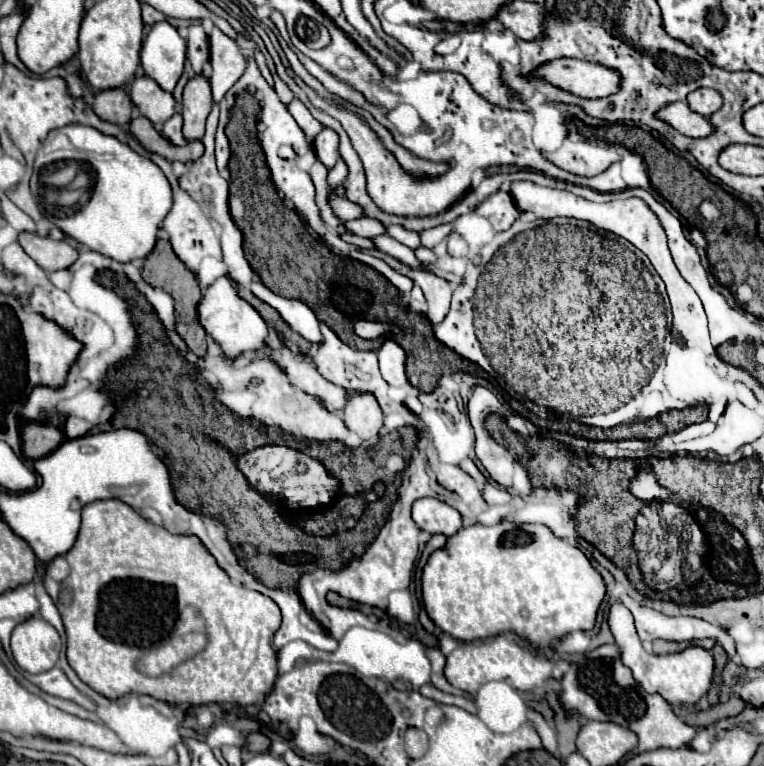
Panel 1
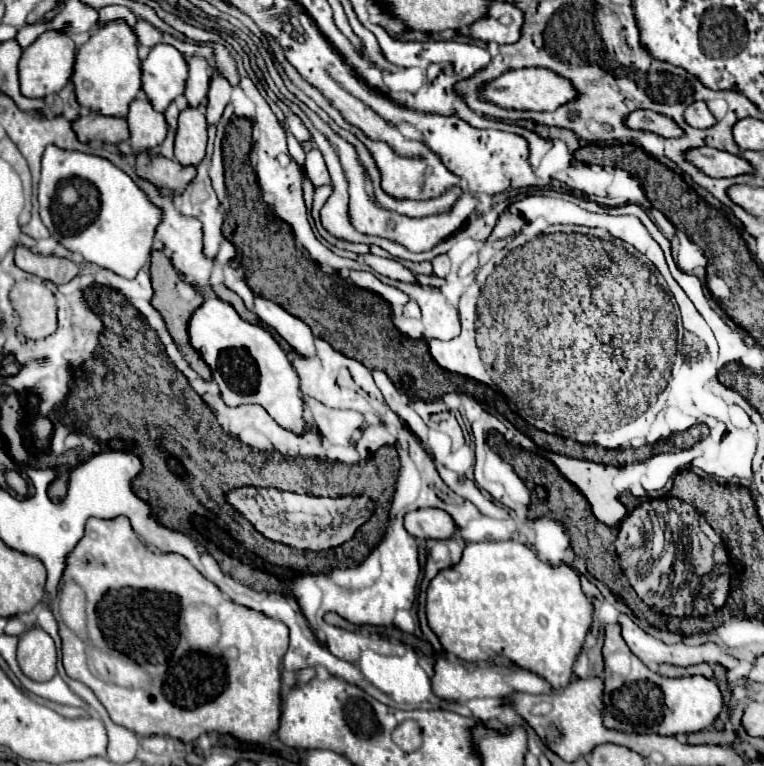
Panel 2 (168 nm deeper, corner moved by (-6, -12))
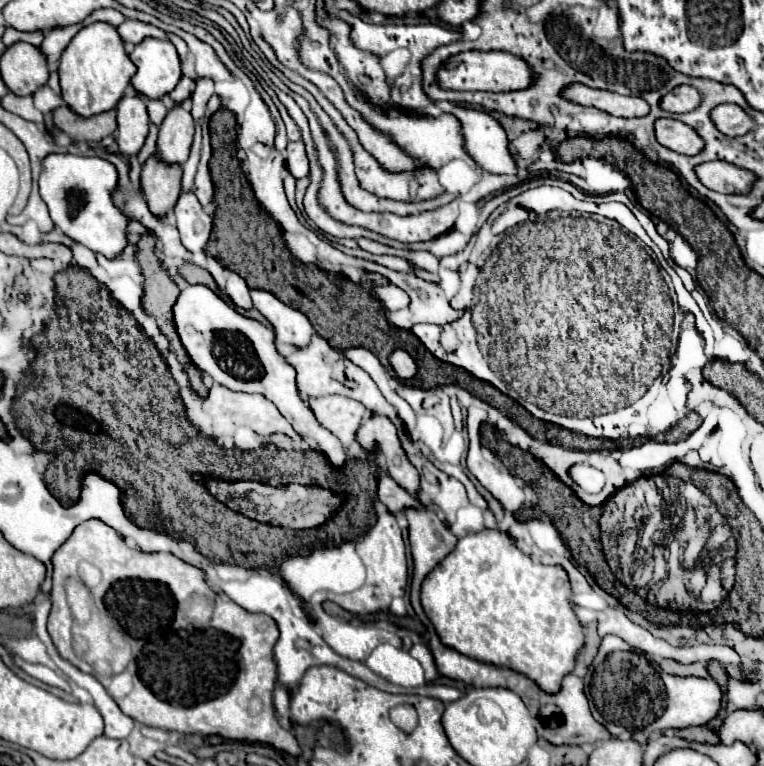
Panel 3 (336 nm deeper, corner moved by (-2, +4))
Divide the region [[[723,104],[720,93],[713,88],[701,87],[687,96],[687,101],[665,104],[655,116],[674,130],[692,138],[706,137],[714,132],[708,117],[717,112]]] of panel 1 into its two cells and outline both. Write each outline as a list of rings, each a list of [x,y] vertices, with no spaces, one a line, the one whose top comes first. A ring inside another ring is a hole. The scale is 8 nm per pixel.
[[[701,87],[688,94],[686,103],[688,103],[692,112],[708,118],[711,114],[720,110],[723,99],[721,99],[717,90]]]
[[[676,101],[671,104],[665,104],[661,110],[655,112],[655,116],[661,122],[672,126],[674,130],[692,138],[706,137],[714,132],[712,124],[709,124],[708,118],[692,112],[688,103],[685,101]]]

